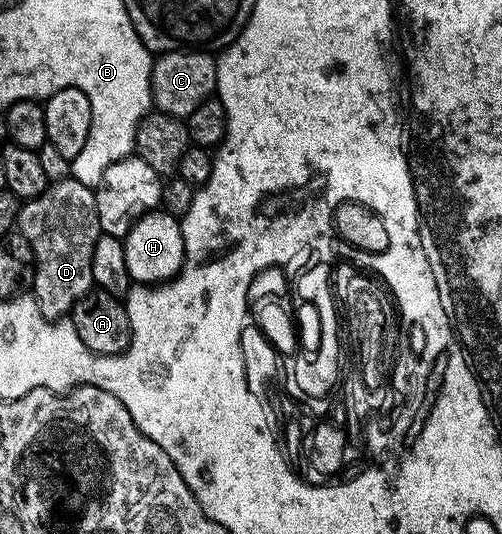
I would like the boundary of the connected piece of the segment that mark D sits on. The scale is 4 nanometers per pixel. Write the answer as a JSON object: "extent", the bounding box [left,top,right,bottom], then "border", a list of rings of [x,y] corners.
{"extent":[16,178,102,322],"border":[[[75,178],[53,180],[45,192],[38,194],[38,198],[21,203],[16,228],[22,234],[22,238],[26,238],[26,242],[30,242],[30,250],[34,250],[36,273],[30,292],[36,297],[38,310],[42,310],[45,318],[53,322],[67,317],[77,302],[94,288],[92,282],[94,242],[98,242],[98,238],[102,234],[98,222],[95,191],[82,186],[82,182],[78,182]]]}

